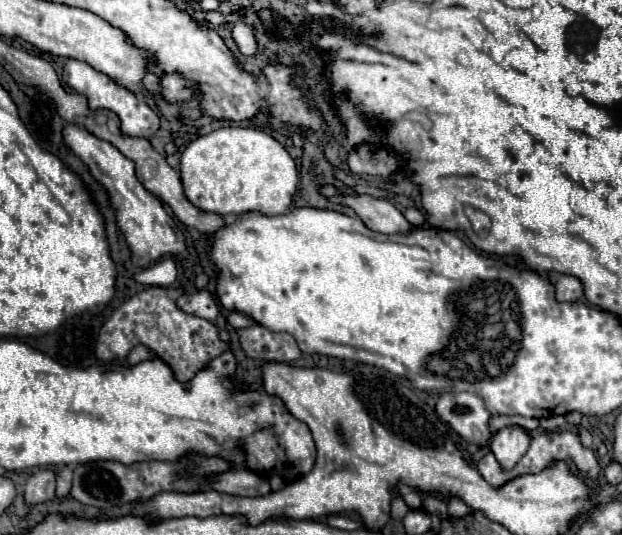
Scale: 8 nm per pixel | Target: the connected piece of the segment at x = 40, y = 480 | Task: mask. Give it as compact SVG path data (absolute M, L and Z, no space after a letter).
M40 469L38 473L34 473L26 487L24 487L24 499L26 503L34 505L34 503L44 503L50 501L54 497L54 489L56 489L56 475L52 469Z

